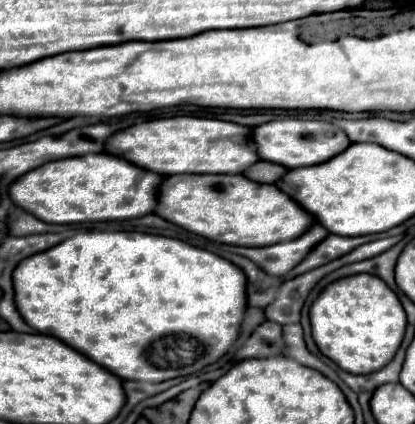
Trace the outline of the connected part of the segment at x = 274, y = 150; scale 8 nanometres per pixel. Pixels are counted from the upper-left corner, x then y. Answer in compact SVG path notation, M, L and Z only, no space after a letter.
M281 119L281 121L263 123L255 127L253 141L257 141L257 153L261 153L261 159L287 165L287 169L325 163L333 159L337 153L343 153L351 145L343 129L339 129L333 123L315 121L315 119Z

